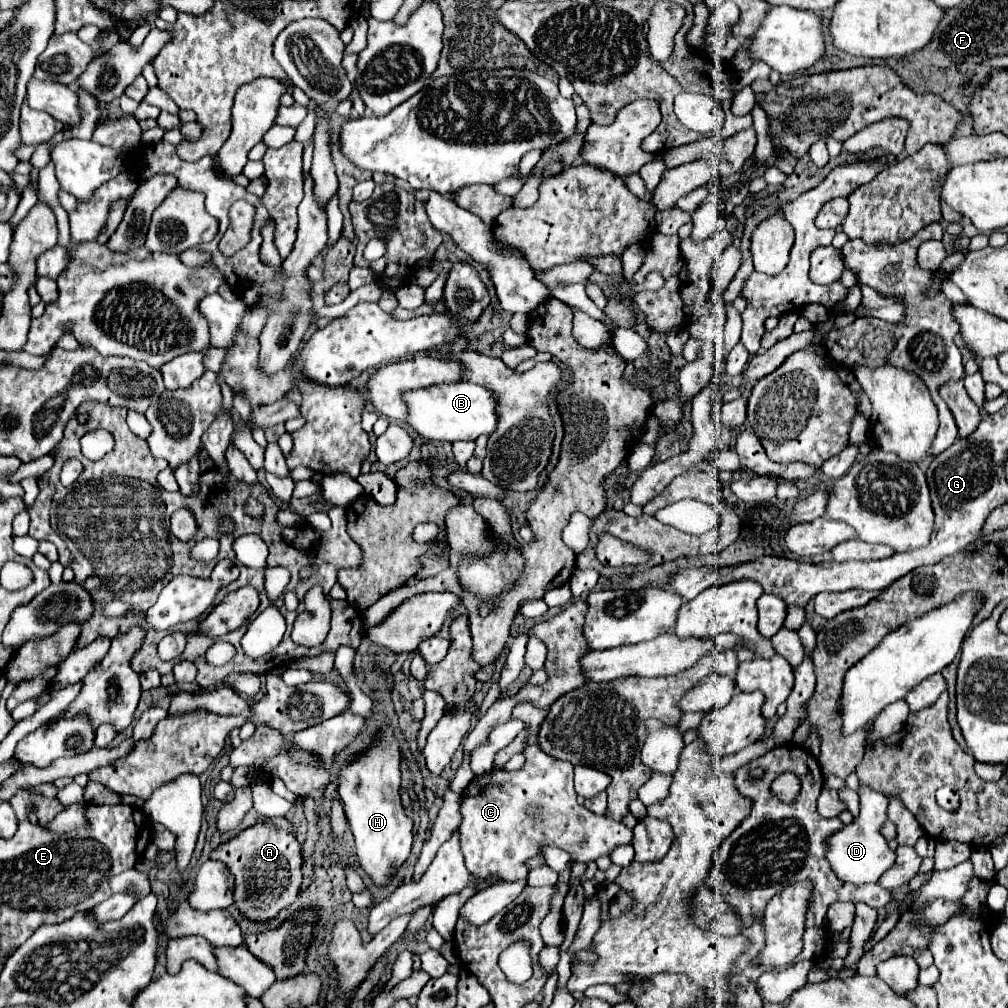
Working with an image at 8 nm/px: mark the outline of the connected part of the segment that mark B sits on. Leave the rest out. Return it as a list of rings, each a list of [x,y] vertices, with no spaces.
[[[444,383],[440,387],[428,387],[428,391],[412,391],[406,395],[406,403],[410,407],[410,425],[424,437],[424,439],[438,439],[438,441],[474,441],[480,435],[492,435],[498,425],[498,399],[496,393],[470,383]]]

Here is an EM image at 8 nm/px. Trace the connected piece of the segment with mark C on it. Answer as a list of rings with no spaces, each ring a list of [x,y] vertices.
[[[530,745],[524,749],[524,765],[516,771],[490,771],[480,777],[474,777],[464,789],[460,801],[460,849],[466,861],[466,867],[474,875],[490,877],[498,875],[504,881],[518,881],[528,875],[528,861],[532,857],[542,857],[546,847],[560,847],[570,853],[574,861],[590,863],[598,857],[610,855],[620,845],[632,845],[634,833],[622,821],[608,819],[606,815],[596,815],[588,811],[584,805],[578,805],[576,791],[572,783],[572,763],[554,759],[540,751],[538,745]]]

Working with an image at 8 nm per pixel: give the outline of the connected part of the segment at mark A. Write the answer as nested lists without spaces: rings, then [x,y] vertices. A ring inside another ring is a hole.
[[[254,825],[250,829],[240,831],[230,841],[218,845],[210,859],[222,861],[230,873],[234,875],[234,907],[254,921],[266,921],[276,917],[276,913],[290,905],[302,883],[300,863],[302,863],[302,851],[298,839],[288,831],[278,831],[274,825]],[[252,869],[260,875],[252,875]]]

